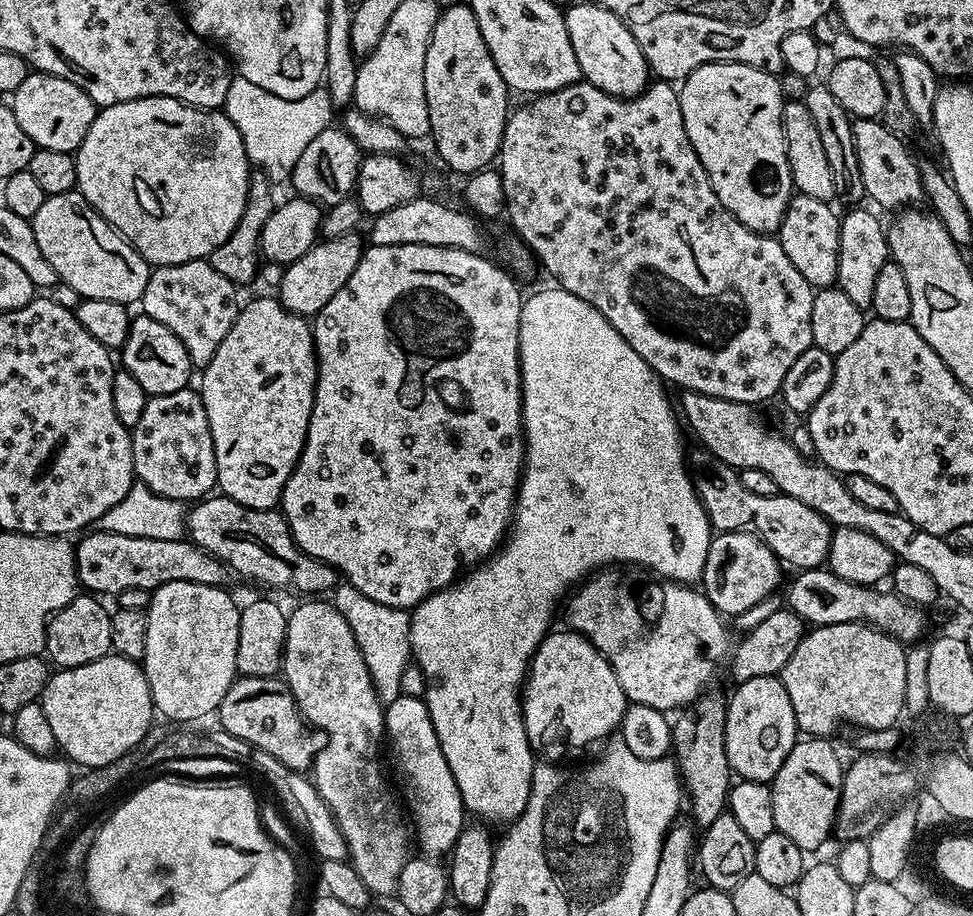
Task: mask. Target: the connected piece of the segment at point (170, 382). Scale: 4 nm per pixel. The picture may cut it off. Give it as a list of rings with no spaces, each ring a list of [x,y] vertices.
[[[143,314],[132,316],[132,325],[122,349],[124,355],[123,371],[134,374],[134,379],[142,385],[142,390],[149,396],[174,394],[174,390],[189,387],[194,365],[190,354],[186,354],[186,346],[162,326],[162,322],[154,322],[154,318]]]

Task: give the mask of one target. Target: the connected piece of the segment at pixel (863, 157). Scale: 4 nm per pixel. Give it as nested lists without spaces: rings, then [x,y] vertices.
[[[879,119],[856,120],[852,126],[854,146],[858,150],[858,170],[862,174],[864,195],[884,208],[908,210],[925,199],[920,165],[917,157],[908,153],[903,139],[891,132]]]

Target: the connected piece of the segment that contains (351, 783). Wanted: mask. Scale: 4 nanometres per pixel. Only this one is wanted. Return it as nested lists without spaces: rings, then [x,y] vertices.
[[[327,599],[305,600],[308,600],[305,604],[287,613],[282,679],[296,699],[300,715],[313,729],[320,729],[327,736],[324,748],[312,762],[310,779],[326,806],[330,806],[362,882],[377,897],[391,892],[393,895],[402,866],[410,858],[410,828],[401,801],[398,796],[396,801],[380,765],[380,743],[386,740],[385,705],[376,693],[346,618]]]

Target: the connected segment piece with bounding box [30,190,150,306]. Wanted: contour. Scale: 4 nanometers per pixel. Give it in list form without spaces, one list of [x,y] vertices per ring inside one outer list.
[[[79,191],[44,199],[38,214],[30,221],[38,247],[46,254],[46,262],[54,266],[57,277],[77,292],[77,297],[106,298],[125,306],[143,301],[150,265],[121,232],[107,224],[86,202]]]

